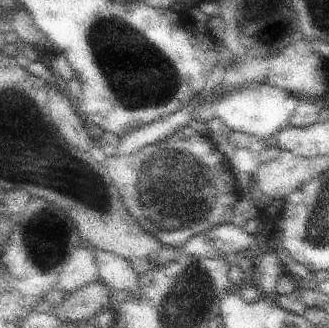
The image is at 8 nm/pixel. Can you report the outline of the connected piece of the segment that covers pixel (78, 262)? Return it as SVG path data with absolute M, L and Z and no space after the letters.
M79 245L71 253L69 261L63 265L63 269L59 273L59 279L57 279L57 289L67 295L67 293L79 291L87 285L99 283L99 281L101 281L101 277L99 277L95 255L93 255L91 247Z

